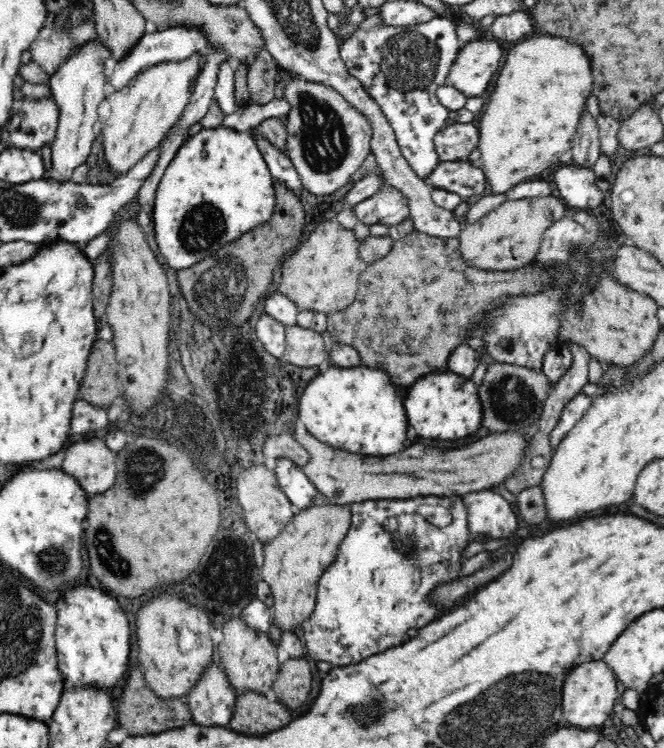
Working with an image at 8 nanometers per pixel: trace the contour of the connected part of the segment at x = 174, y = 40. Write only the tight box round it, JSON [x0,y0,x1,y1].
[108,26,206,92]

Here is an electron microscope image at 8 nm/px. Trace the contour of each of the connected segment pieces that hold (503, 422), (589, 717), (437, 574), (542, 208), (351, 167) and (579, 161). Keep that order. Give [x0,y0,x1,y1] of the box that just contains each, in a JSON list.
[[479,362,553,432],[561,659,618,727],[299,496,471,667],[460,195,566,271],[278,73,372,196],[565,110,601,168]]

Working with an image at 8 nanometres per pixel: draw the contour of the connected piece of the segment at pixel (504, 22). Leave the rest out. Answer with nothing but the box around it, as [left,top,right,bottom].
[489,11,538,44]

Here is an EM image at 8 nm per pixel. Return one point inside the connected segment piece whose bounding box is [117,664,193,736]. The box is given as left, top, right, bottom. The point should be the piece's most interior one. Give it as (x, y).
(142, 712)

